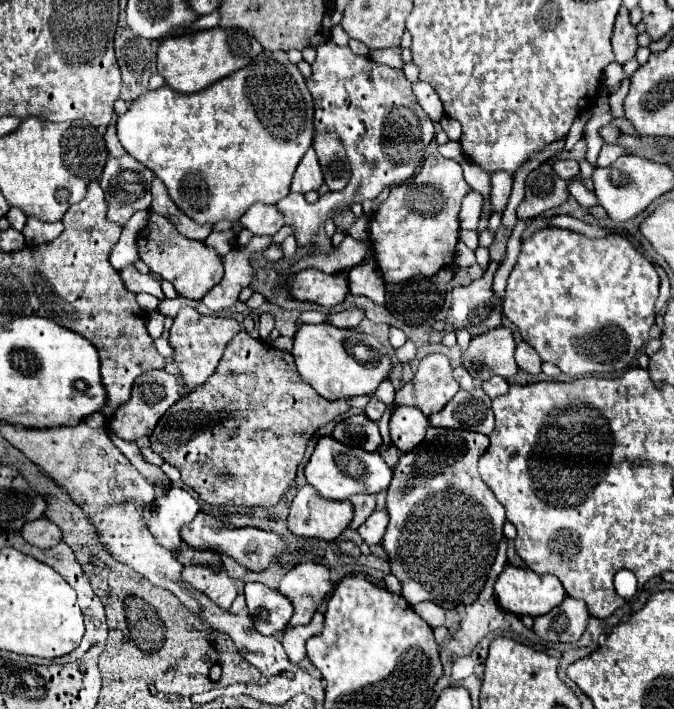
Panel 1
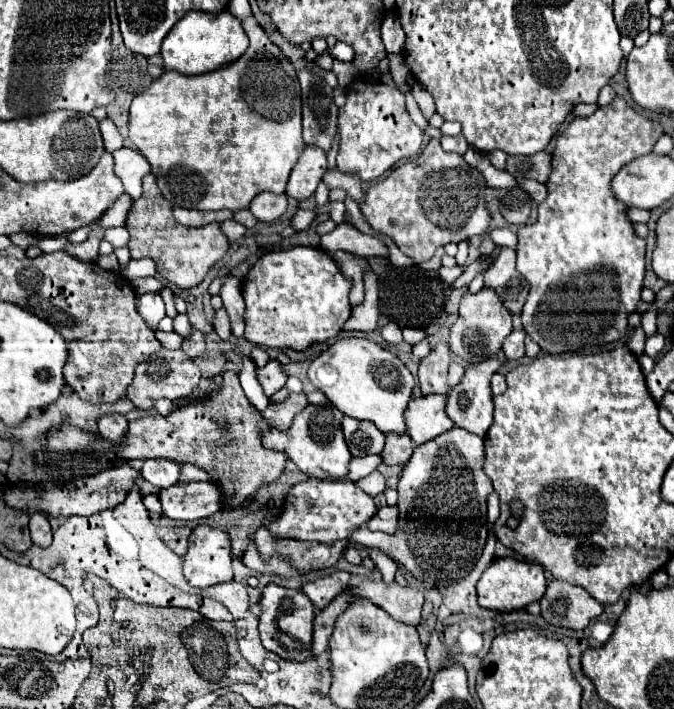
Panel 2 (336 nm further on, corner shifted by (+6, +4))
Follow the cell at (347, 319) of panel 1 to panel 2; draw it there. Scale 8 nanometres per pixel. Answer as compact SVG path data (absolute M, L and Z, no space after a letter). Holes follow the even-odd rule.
M269 360L265 368L259 370L259 382L267 396L273 396L279 388L283 388L285 380L287 380L287 374L283 372L283 364L279 360Z

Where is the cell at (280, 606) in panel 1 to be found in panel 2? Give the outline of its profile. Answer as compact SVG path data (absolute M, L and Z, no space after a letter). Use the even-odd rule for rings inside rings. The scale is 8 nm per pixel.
M267 584L259 600L259 634L267 650L287 658L287 660L307 660L311 658L311 638L313 638L313 618L315 606L301 590L289 590L277 584Z

